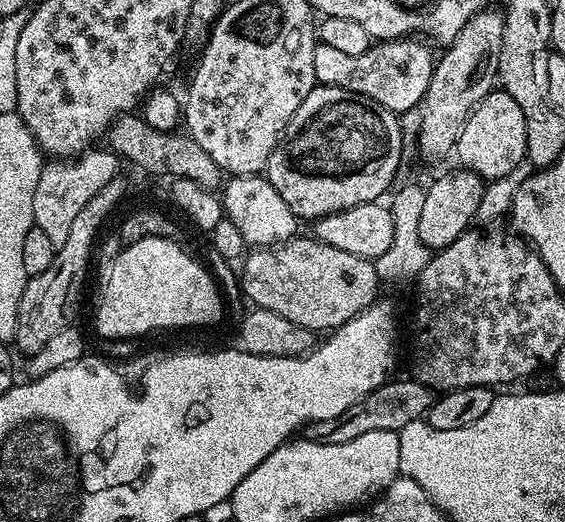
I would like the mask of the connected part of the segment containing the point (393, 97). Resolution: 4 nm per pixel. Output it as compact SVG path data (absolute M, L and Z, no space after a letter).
M420 39L382 41L362 51L362 55L345 55L335 47L317 44L314 51L314 75L319 84L354 91L374 99L394 114L405 115L423 102L426 87L430 87L434 53L432 57L431 51L423 43Z

